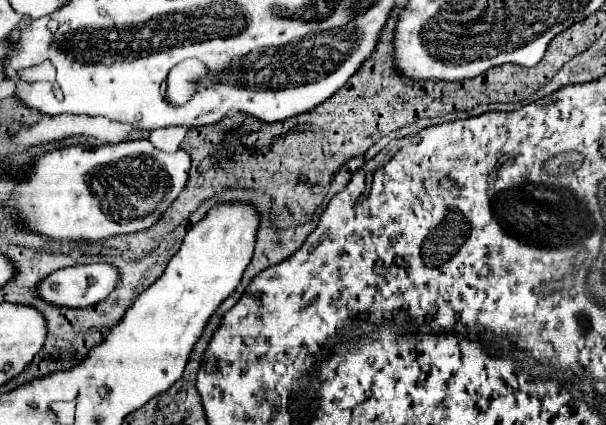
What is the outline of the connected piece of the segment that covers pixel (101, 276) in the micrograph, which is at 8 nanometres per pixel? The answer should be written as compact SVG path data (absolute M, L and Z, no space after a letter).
M98 262L98 264L82 264L82 266L72 266L72 268L62 268L50 274L42 284L38 286L38 294L56 306L68 306L68 308L86 308L94 306L100 300L108 298L108 294L114 292L116 284L120 282L120 272L112 264Z

